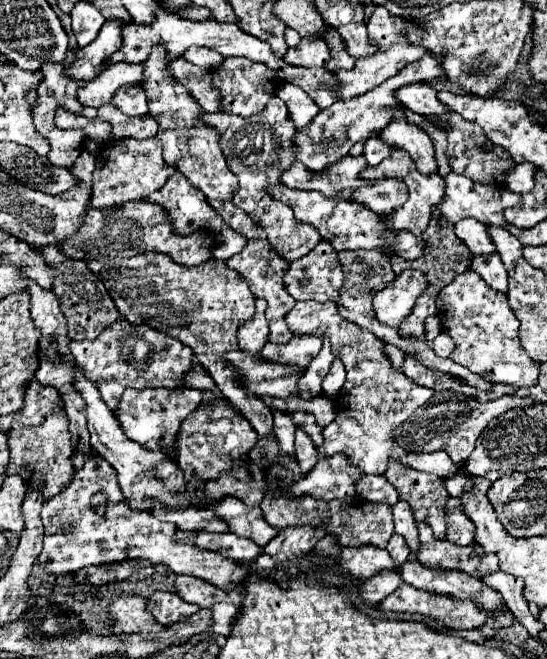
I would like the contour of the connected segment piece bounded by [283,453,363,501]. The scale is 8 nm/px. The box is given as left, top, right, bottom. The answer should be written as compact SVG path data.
M321 455L315 469L299 479L295 485L289 489L283 489L283 495L287 497L303 497L311 495L315 499L331 501L331 499L353 499L355 495L355 481L359 481L363 473L349 465L345 455L331 455L325 457Z

